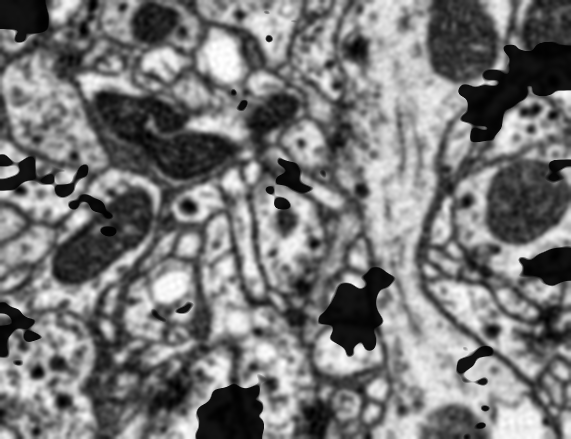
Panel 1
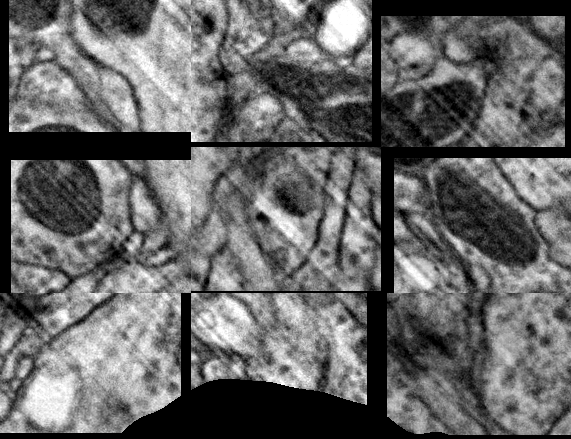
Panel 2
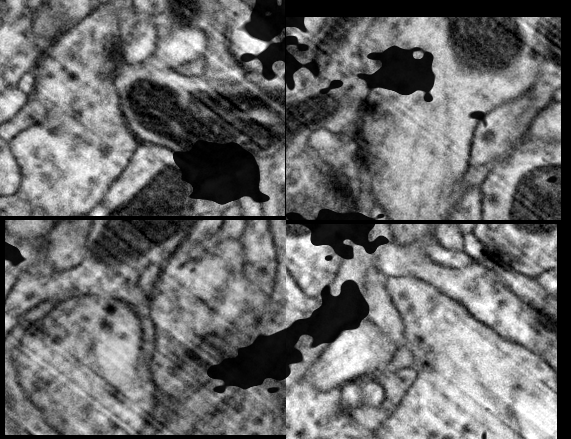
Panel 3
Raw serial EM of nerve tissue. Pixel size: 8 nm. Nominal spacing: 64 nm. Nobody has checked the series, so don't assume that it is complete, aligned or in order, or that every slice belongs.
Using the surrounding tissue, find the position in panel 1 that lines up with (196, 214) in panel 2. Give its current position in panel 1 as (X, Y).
(380, 239)

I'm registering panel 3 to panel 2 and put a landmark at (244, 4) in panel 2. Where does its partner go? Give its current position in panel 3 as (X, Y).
(343, 38)

